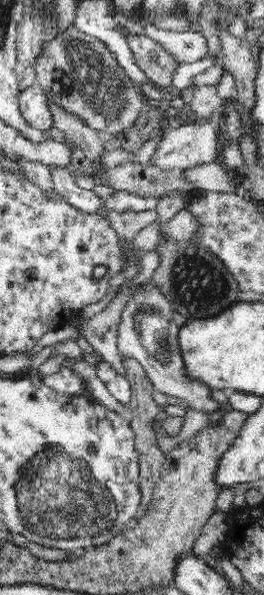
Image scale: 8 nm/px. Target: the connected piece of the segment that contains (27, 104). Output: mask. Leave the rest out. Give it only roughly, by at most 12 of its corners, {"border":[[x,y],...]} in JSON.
{"border":[[37,86],[21,92],[25,125],[43,134],[54,126],[53,108]]}

